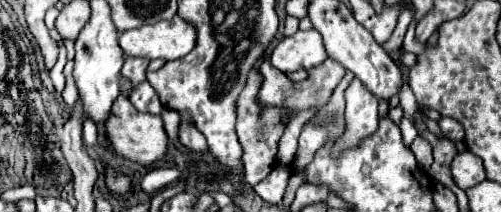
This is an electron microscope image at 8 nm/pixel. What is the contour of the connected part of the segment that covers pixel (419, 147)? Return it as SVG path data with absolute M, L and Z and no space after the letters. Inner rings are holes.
M416 137L410 149L412 149L412 153L414 153L414 157L416 157L416 161L418 161L420 167L426 169L426 167L432 165L432 147L424 139Z

